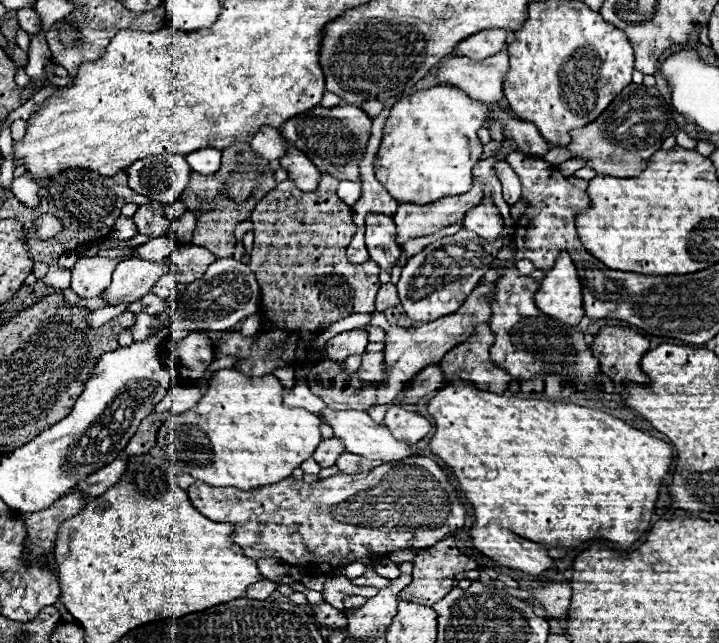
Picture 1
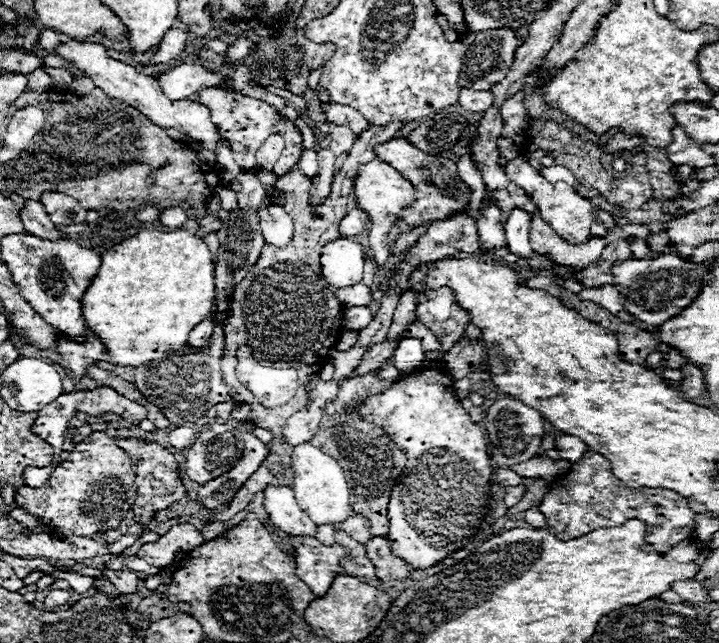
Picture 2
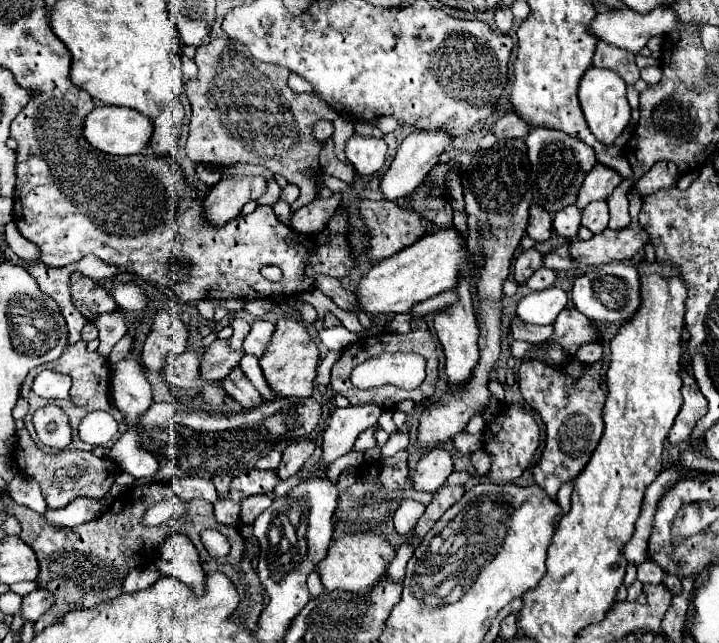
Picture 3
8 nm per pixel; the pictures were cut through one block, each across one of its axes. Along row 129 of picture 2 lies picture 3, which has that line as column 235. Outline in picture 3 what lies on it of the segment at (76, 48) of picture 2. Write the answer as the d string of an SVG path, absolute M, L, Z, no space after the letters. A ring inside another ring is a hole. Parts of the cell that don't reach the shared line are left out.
M224 176L218 184L210 188L204 200L204 218L212 226L224 226L240 214L246 202L258 200L264 192L264 176Z

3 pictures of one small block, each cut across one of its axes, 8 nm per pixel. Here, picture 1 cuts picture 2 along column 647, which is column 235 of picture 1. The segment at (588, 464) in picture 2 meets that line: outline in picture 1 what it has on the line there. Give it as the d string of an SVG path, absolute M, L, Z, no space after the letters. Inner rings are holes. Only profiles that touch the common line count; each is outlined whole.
M410 456L408 460L398 460L396 464L382 464L372 468L368 474L342 474L330 476L326 480L316 480L306 484L294 480L292 476L284 478L278 484L262 486L256 490L238 490L238 488L218 488L208 486L196 480L188 488L190 502L206 518L214 522L232 522L236 532L232 540L244 550L248 558L280 558L286 564L294 566L348 566L360 558L386 556L402 548L428 548L438 540L464 526L466 508L456 496L448 474L432 458Z

